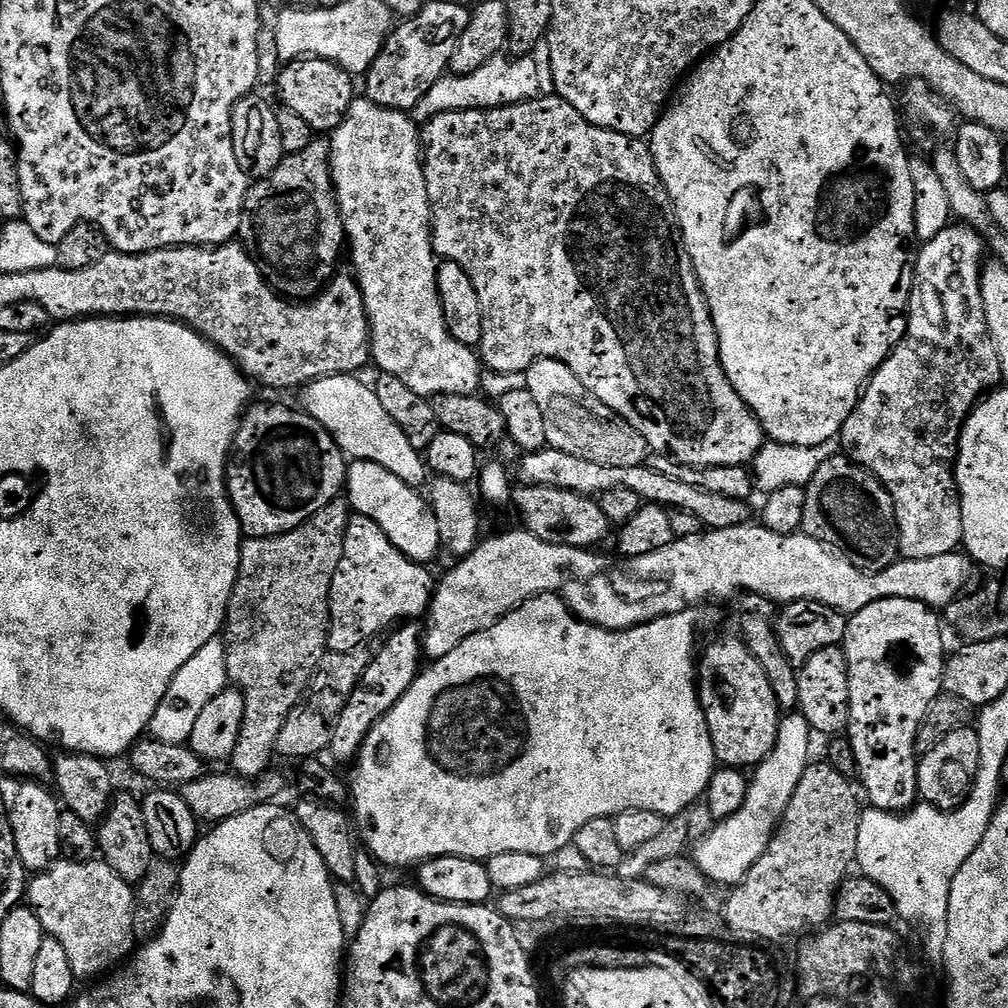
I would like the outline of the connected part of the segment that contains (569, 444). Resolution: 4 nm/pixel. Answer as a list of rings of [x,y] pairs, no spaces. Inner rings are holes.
[[[536,360],[526,373],[526,387],[534,394],[546,421],[548,447],[562,450],[562,454],[574,454],[574,458],[586,458],[597,466],[615,468],[643,468],[649,463],[650,449],[646,438],[630,426],[610,406],[603,404],[566,366],[557,360]]]

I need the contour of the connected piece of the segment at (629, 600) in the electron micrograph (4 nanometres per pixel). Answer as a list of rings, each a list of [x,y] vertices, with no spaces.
[[[611,575],[595,576],[582,582],[570,582],[562,590],[565,609],[576,615],[581,624],[594,624],[598,628],[608,628],[611,632],[629,632],[632,628],[641,628],[664,616],[678,614],[685,602],[678,593],[671,590],[652,590],[649,596],[623,596],[620,588],[611,580]]]

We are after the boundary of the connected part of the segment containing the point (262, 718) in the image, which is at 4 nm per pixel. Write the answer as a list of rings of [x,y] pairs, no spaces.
[[[347,499],[332,500],[321,512],[314,514],[302,526],[280,536],[248,538],[240,546],[240,569],[232,597],[228,603],[228,618],[222,629],[228,679],[244,693],[246,714],[242,718],[242,734],[230,761],[237,776],[255,778],[273,767],[278,734],[286,726],[290,710],[304,699],[308,685],[324,653],[329,651],[330,586],[334,570],[342,562],[344,531],[348,525],[350,505]]]

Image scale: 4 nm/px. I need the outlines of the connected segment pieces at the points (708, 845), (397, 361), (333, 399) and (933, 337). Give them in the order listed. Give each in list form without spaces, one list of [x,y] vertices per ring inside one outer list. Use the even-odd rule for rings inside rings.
[[[788,714],[781,719],[774,750],[756,766],[749,779],[743,808],[730,818],[719,821],[695,847],[697,850],[694,850],[694,859],[709,881],[728,884],[727,886],[739,884],[754,862],[765,852],[794,790],[797,789],[804,769],[810,763],[808,751],[812,748],[812,739],[813,730],[804,716]]]
[[[367,98],[353,99],[348,117],[331,133],[332,181],[342,214],[346,248],[352,252],[351,271],[362,290],[372,335],[371,359],[383,374],[394,374],[426,397],[444,394],[474,396],[480,389],[482,361],[458,342],[446,326],[436,281],[438,257],[432,245],[432,203],[424,173],[422,132],[409,113],[383,108]]]
[[[355,375],[350,376],[327,376],[321,380],[307,385],[308,405],[306,411],[324,427],[334,438],[334,442],[344,451],[345,457],[353,461],[369,460],[386,470],[390,474],[398,474],[402,482],[409,484],[411,488],[419,489],[424,479],[430,476],[426,467],[425,457],[398,430],[394,418],[386,414],[382,402],[378,402],[378,394],[375,387],[363,384],[356,380]]]
[[[950,226],[938,234],[938,238],[927,241],[919,249],[916,258],[916,277],[912,283],[912,299],[906,313],[908,318],[908,331],[897,344],[896,349],[882,362],[880,369],[868,381],[860,398],[860,403],[846,418],[844,429],[839,434],[840,447],[843,455],[861,464],[867,472],[873,472],[877,480],[882,481],[884,489],[890,494],[890,498],[896,507],[896,521],[900,531],[900,555],[906,560],[921,560],[922,558],[938,558],[938,554],[950,554],[961,547],[964,535],[962,534],[962,506],[960,505],[960,491],[956,485],[956,452],[960,448],[960,435],[964,429],[964,423],[972,409],[980,403],[982,397],[993,391],[1001,383],[1000,359],[998,350],[992,341],[992,335],[988,333],[988,323],[984,317],[984,303],[980,297],[980,273],[986,257],[986,240],[967,226]],[[956,256],[960,259],[960,292],[964,296],[956,296]]]

